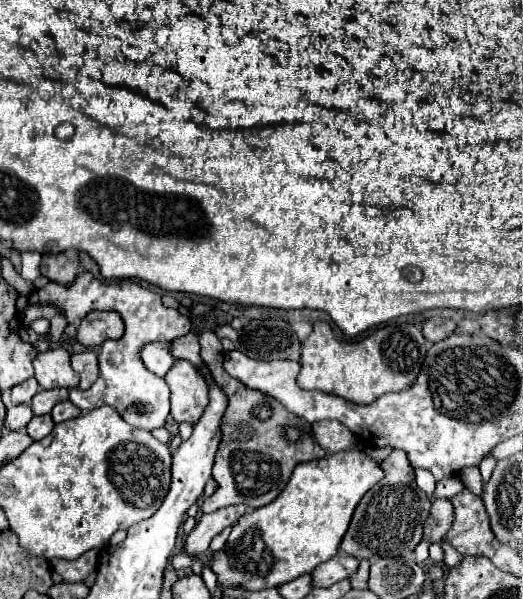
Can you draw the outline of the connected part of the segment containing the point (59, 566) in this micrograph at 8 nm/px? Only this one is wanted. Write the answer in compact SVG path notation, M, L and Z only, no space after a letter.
M92 549L84 553L84 557L78 557L76 561L50 561L52 569L66 581L66 583L80 583L84 581L92 571L96 571L98 565L98 549Z

